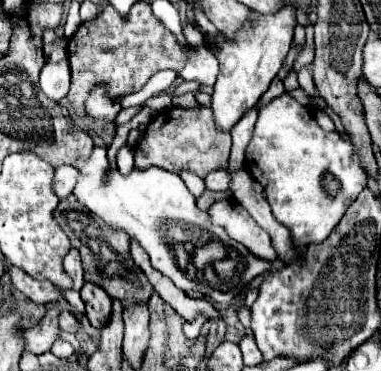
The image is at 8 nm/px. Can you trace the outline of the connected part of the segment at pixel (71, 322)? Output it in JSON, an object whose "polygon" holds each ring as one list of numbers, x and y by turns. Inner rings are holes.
{"polygon":[[61,310,59,322,61,322,61,328,63,328,65,332,75,332,75,330,77,330,77,318,75,318,69,310]]}

